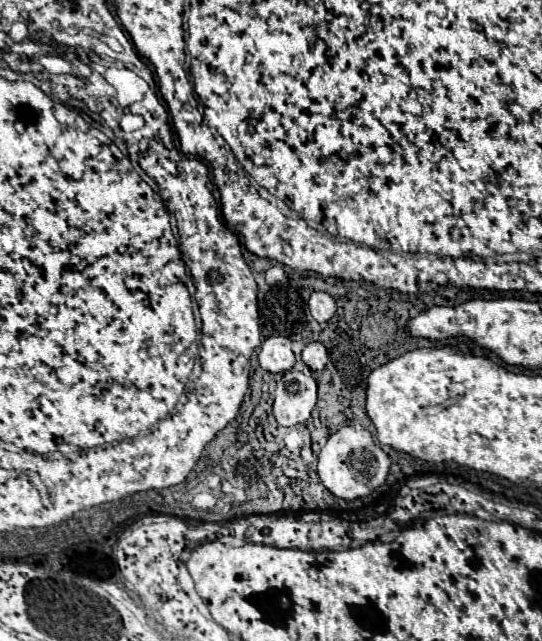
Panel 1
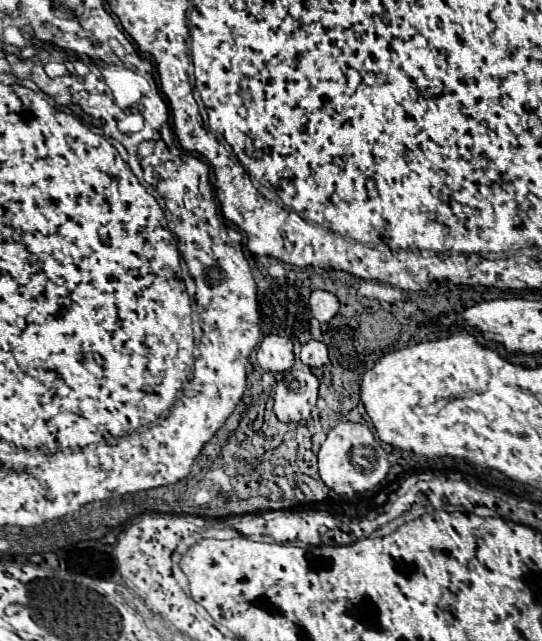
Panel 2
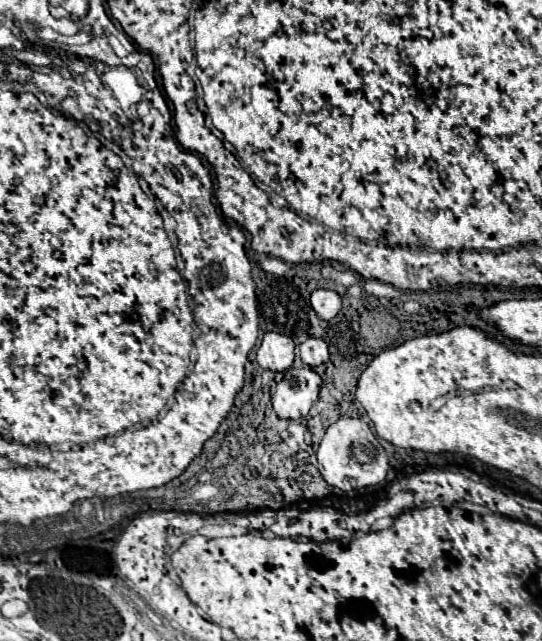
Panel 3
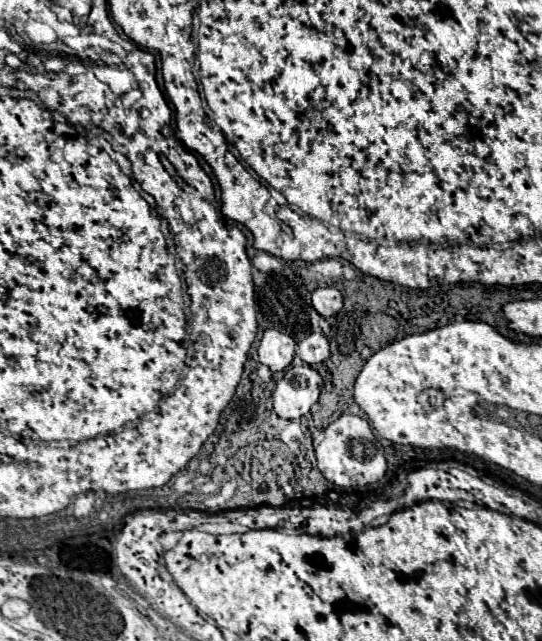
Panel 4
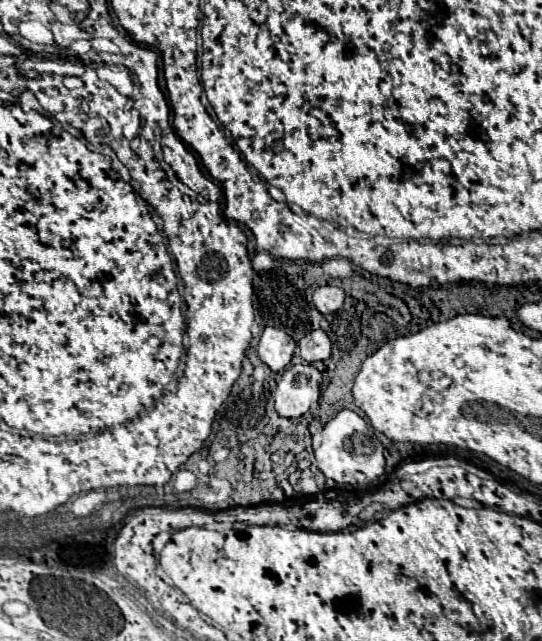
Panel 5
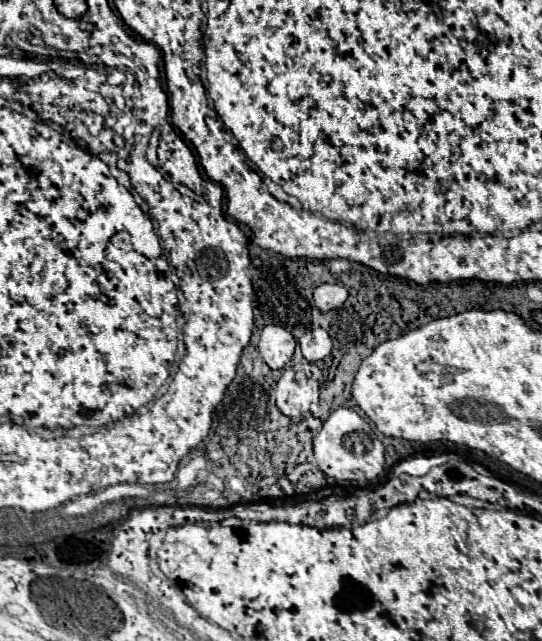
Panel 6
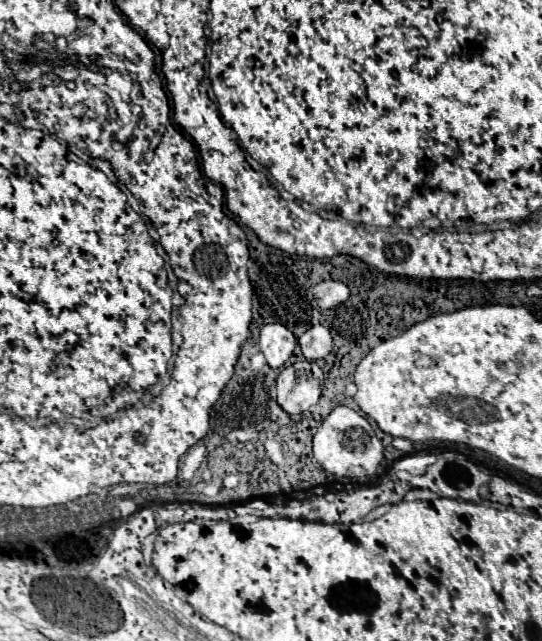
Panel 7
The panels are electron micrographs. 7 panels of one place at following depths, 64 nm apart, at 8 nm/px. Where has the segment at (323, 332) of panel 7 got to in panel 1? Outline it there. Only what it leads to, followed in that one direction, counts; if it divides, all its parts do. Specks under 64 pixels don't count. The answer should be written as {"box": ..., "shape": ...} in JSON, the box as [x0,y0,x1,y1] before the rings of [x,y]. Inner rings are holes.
{"box":[302,342,328,370],"shape":[[[320,342],[306,344],[306,348],[302,350],[302,362],[310,370],[322,370],[326,366],[326,362],[328,362],[328,352],[326,352],[324,344],[320,344]]]}

